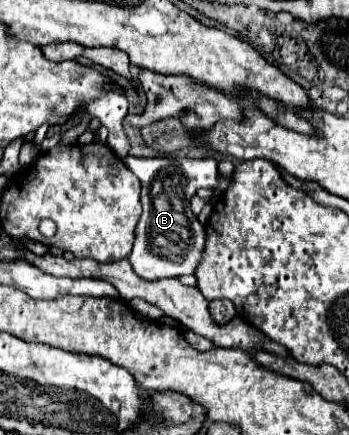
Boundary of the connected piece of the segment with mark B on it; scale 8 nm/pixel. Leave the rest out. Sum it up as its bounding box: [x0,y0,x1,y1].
[125,157,233,281]

